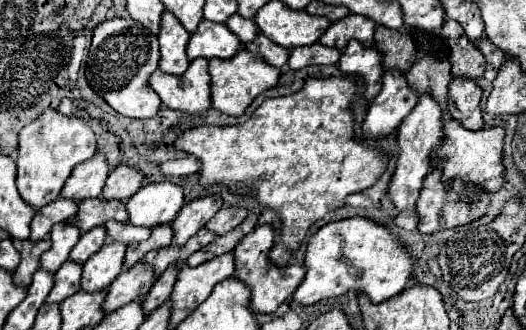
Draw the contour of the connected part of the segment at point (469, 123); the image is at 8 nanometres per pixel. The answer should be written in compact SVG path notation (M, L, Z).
M454 77L448 89L450 117L470 131L482 129L484 121L480 111L480 99L482 99L482 89L474 79Z

